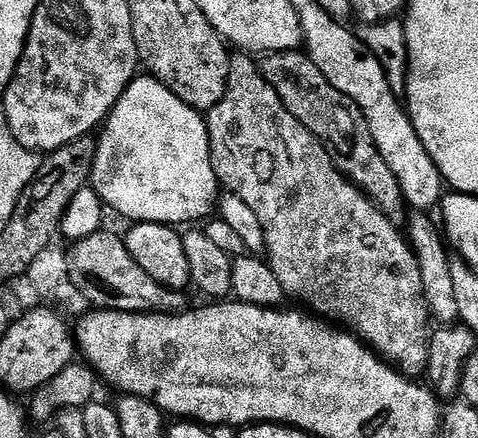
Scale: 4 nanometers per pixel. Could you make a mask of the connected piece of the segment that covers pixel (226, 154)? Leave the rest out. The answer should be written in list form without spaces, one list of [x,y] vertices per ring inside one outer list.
[[[238,52],[230,59],[230,84],[225,96],[208,112],[208,125],[210,128],[210,156],[214,160],[214,171],[218,173],[218,181],[227,191],[233,192],[256,212],[260,220],[262,230],[266,234],[266,250],[268,251],[268,263],[274,269],[276,276],[279,277],[280,284],[283,285],[285,293],[292,299],[299,298],[302,302],[307,302],[311,306],[309,309],[315,315],[321,316],[326,320],[333,320],[343,327],[349,328],[367,347],[373,348],[383,359],[391,363],[411,362],[414,366],[425,367],[428,362],[428,331],[422,325],[426,318],[422,315],[424,312],[424,299],[422,288],[421,268],[418,257],[414,253],[411,243],[404,237],[403,231],[394,227],[395,223],[387,218],[341,170],[338,169],[329,149],[323,143],[318,141],[317,136],[288,108],[284,108],[280,96],[266,82],[262,75],[259,63],[253,62],[251,55],[246,52]]]

